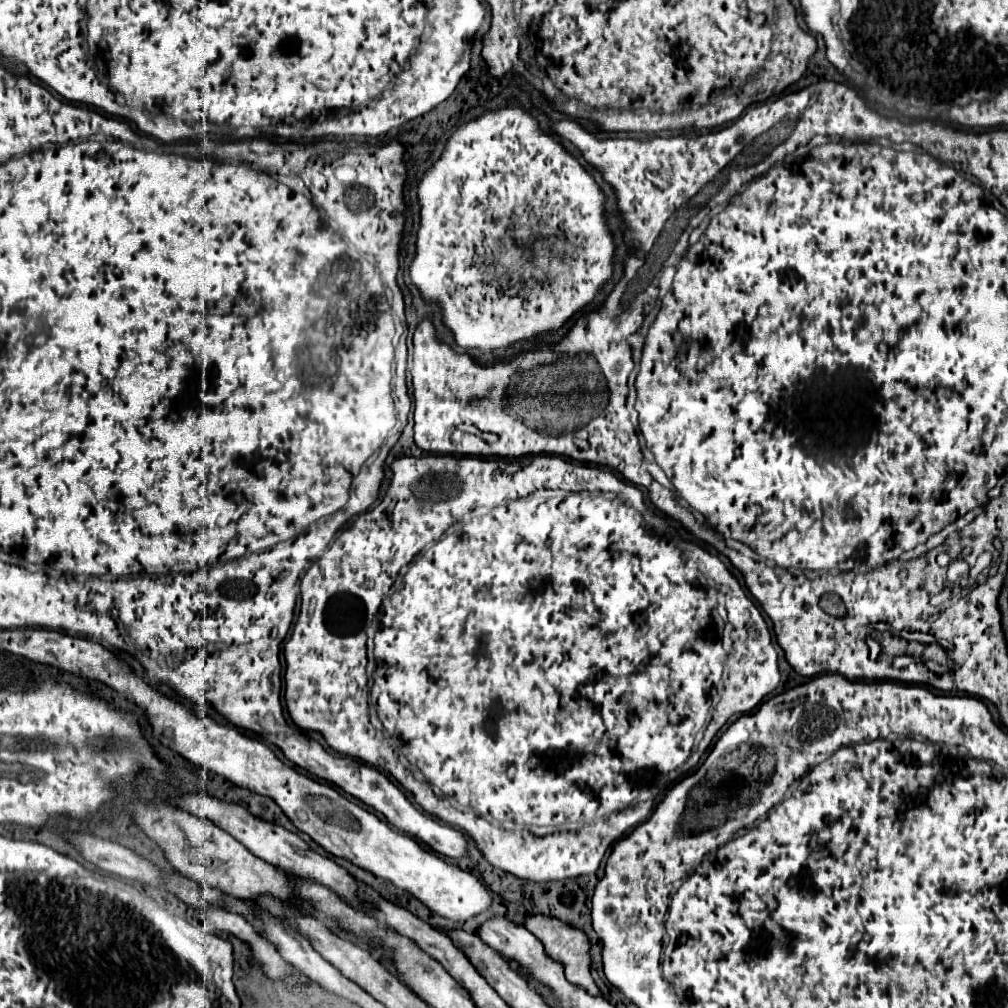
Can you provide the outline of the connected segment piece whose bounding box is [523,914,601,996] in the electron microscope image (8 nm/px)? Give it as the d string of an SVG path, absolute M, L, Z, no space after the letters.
M527 914L525 920L523 920L523 926L527 930L531 930L531 934L535 934L543 942L543 948L547 950L549 958L555 958L557 962L563 962L565 978L571 984L587 990L591 996L601 996L601 990L597 988L597 984L591 978L591 956L589 956L591 942L589 942L589 938L583 930L579 930L579 928L559 920L559 918L545 916L545 914Z

